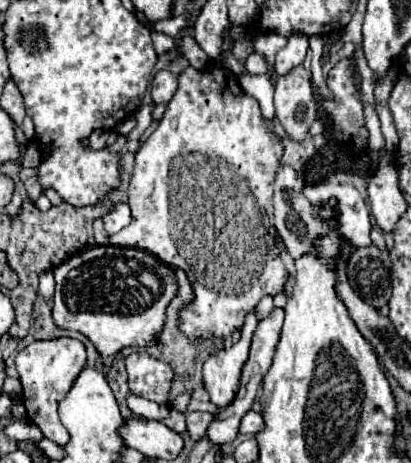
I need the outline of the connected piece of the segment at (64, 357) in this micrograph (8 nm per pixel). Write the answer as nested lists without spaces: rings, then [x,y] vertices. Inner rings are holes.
[[[72,338],[32,342],[16,356],[16,368],[20,374],[20,382],[22,382],[22,400],[26,406],[26,416],[32,424],[36,424],[42,430],[42,434],[48,440],[52,440],[60,446],[66,444],[68,432],[58,418],[58,412],[56,412],[58,402],[72,388],[72,384],[78,378],[78,374],[82,372],[84,364],[86,364],[84,344],[78,340],[72,340]]]

